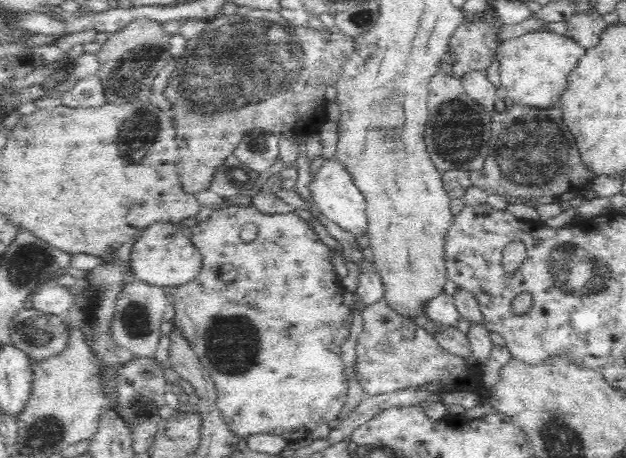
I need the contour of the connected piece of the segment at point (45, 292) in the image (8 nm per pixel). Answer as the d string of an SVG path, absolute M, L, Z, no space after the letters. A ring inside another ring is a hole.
M54 281L40 286L29 299L29 306L48 315L61 315L70 308L72 295Z

